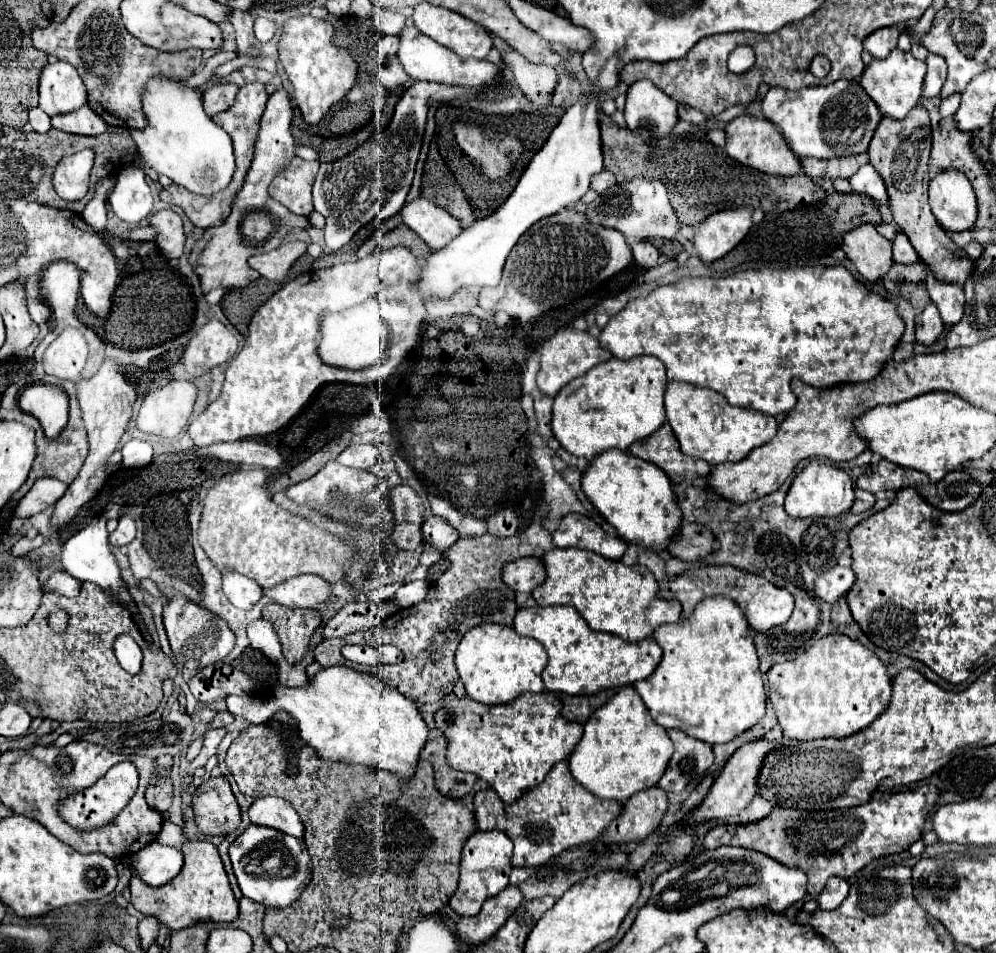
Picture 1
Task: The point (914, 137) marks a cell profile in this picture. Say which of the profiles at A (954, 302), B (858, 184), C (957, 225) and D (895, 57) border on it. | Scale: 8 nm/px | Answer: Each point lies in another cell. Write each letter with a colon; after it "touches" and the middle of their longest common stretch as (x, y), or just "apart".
A: touches (944, 281)
B: touches (883, 180)
C: touches (932, 211)
D: touches (904, 117)

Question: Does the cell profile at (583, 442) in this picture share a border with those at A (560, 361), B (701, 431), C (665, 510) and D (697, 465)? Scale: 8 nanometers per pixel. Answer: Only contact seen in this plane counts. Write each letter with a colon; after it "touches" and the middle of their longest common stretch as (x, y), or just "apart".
A: touches (582, 375)
B: touches (664, 401)
C: touches (608, 449)
D: touches (648, 435)

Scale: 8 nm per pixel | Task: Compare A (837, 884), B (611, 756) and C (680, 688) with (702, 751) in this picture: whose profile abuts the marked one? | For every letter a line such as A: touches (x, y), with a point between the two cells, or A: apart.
A: apart
B: touches (670, 757)
C: touches (690, 735)

